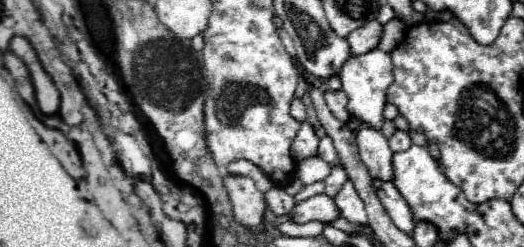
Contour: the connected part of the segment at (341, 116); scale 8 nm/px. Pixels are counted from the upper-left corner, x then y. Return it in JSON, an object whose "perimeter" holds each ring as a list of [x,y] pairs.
{"perimeter":[[[342,90],[326,92],[324,98],[326,98],[326,104],[328,104],[330,112],[334,114],[334,118],[338,118],[340,122],[346,124],[348,118],[350,118],[350,112],[346,110],[346,94],[342,94]]]}

